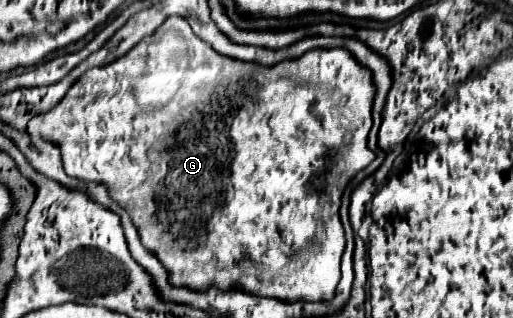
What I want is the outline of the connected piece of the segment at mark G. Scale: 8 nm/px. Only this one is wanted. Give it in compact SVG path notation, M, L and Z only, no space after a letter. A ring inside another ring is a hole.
M169 16L163 22L163 26L153 36L143 38L139 42L139 46L147 46L147 50L145 50L147 70L141 80L133 82L133 90L137 90L137 102L139 102L139 106L151 106L151 108L167 106L167 118L161 118L161 122L153 122L149 126L129 126L129 130L125 130L125 126L117 126L121 102L117 102L117 72L111 70L111 64L109 64L105 68L97 68L97 70L83 74L51 112L39 114L29 122L27 132L39 134L41 138L47 138L49 142L59 146L63 170L67 172L67 176L77 178L77 180L101 182L101 184L109 186L109 196L113 200L117 200L117 204L125 212L129 212L129 216L139 232L141 244L149 252L153 252L159 258L159 262L161 262L161 256L165 254L165 250L163 250L165 226L169 226L169 222L189 222L189 202L197 202L197 206L201 206L201 218L205 218L205 230L209 230L209 246L213 246L213 262L189 262L189 258L185 258L185 254L189 254L189 246L185 246L185 242L181 242L181 246L169 246L169 250L173 250L173 258L177 258L177 262L185 262L185 266L201 266L201 270L205 270L205 274L225 274L225 278L229 278L229 282L233 282L233 286L245 286L245 282L257 282L257 286L261 286L261 282L265 282L265 278L269 278L269 282L273 282L273 286L277 286L277 274L285 274L285 264L305 264L305 274L297 274L297 282L293 282L293 286L297 286L297 298L293 298L293 286L289 286L289 302L333 300L337 284L341 280L341 256L345 250L345 232L343 232L343 224L338 213L341 208L341 196L343 196L345 188L349 186L349 182L355 178L355 174L361 172L363 168L367 168L377 156L373 150L367 148L367 136L373 126L371 110L373 110L373 98L375 98L373 96L375 82L373 82L371 70L365 68L345 48L309 50L295 60L281 60L275 66L263 66L257 62L235 60L235 58L219 54L217 50L213 50L213 56L209 60L201 62L201 50L205 50L207 44L201 42L201 38L197 38L193 34L189 22L181 16ZM193 190L197 190L197 198L189 198L189 194L193 194Z

